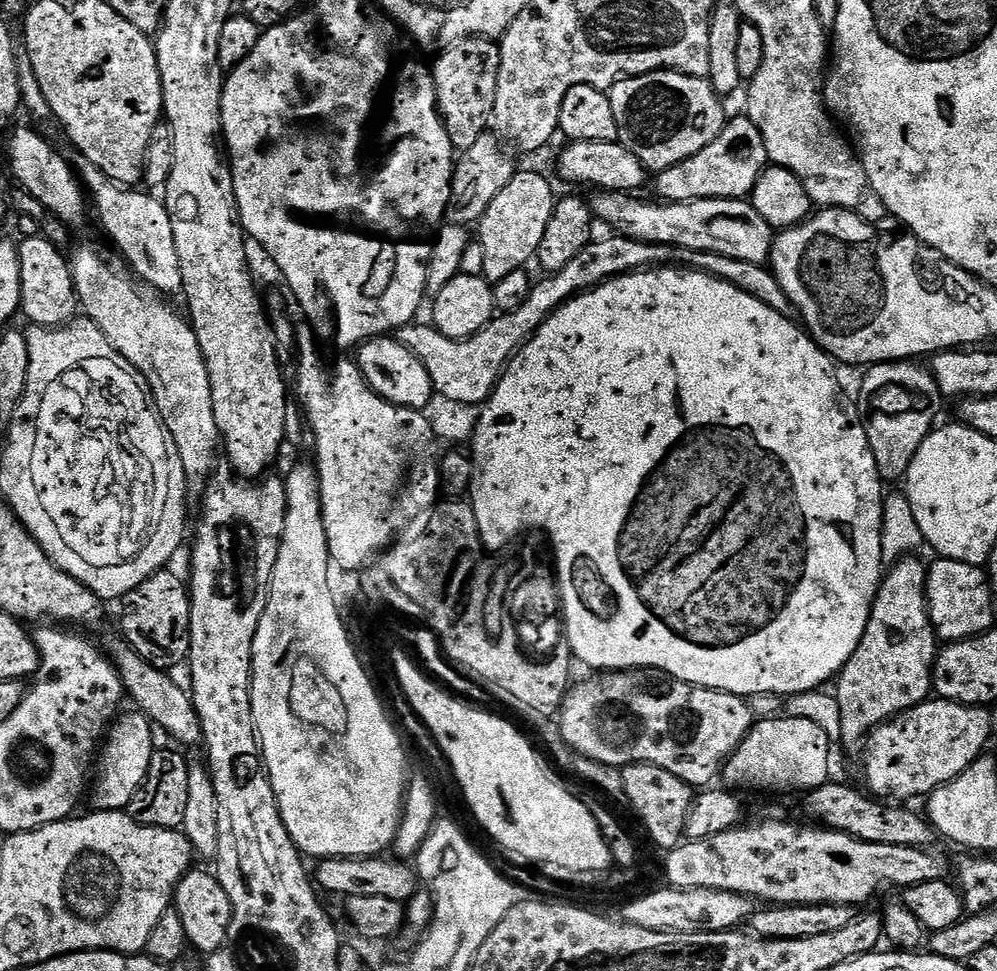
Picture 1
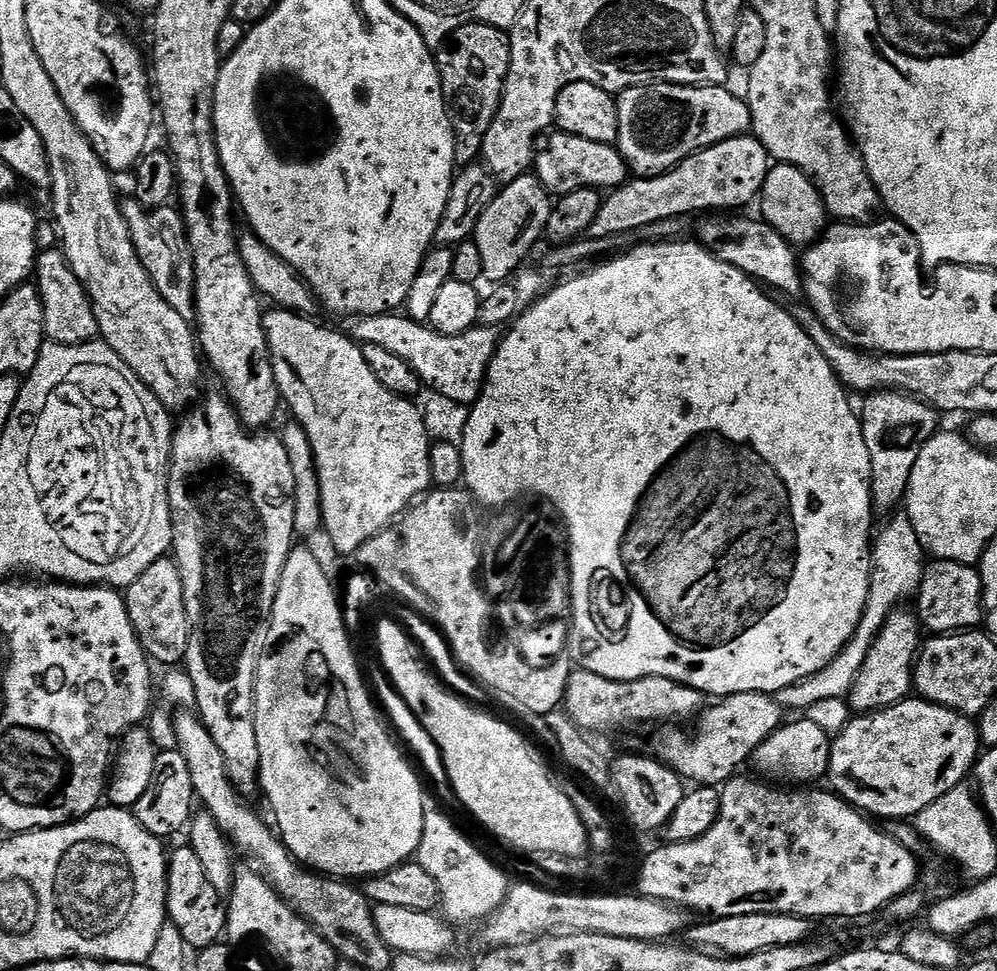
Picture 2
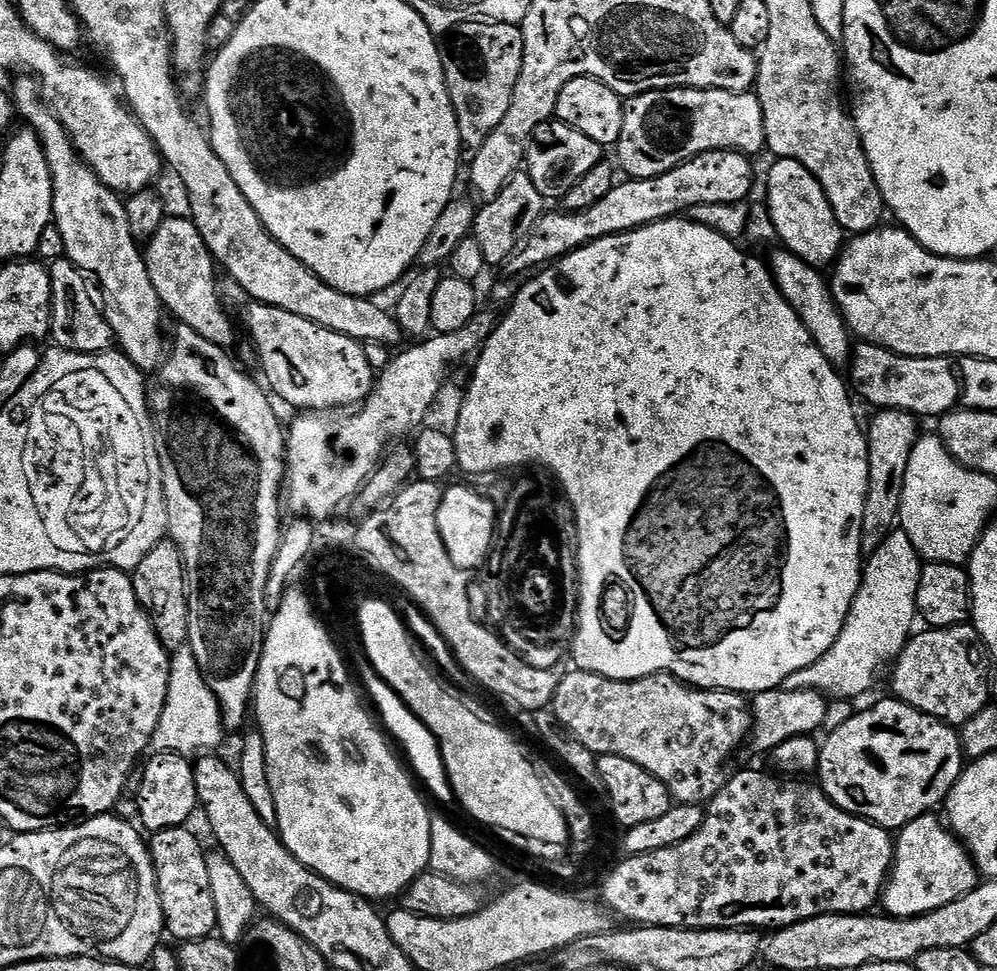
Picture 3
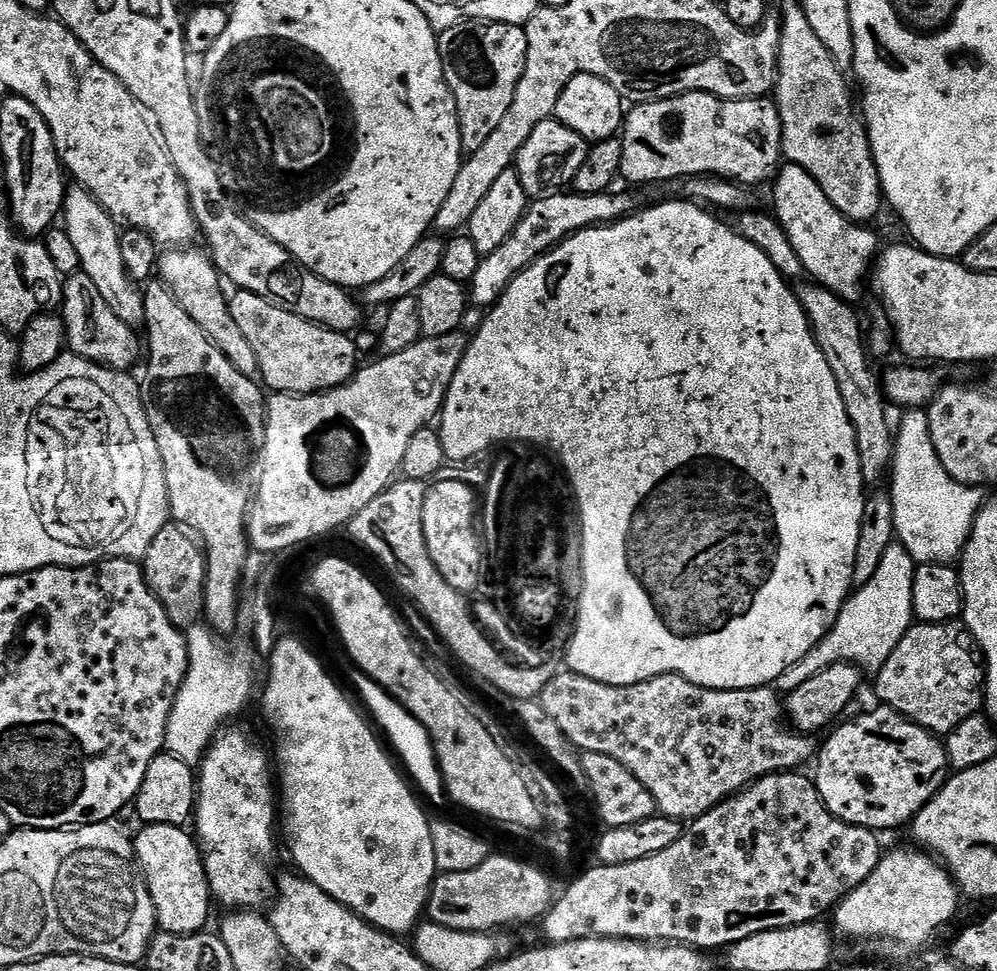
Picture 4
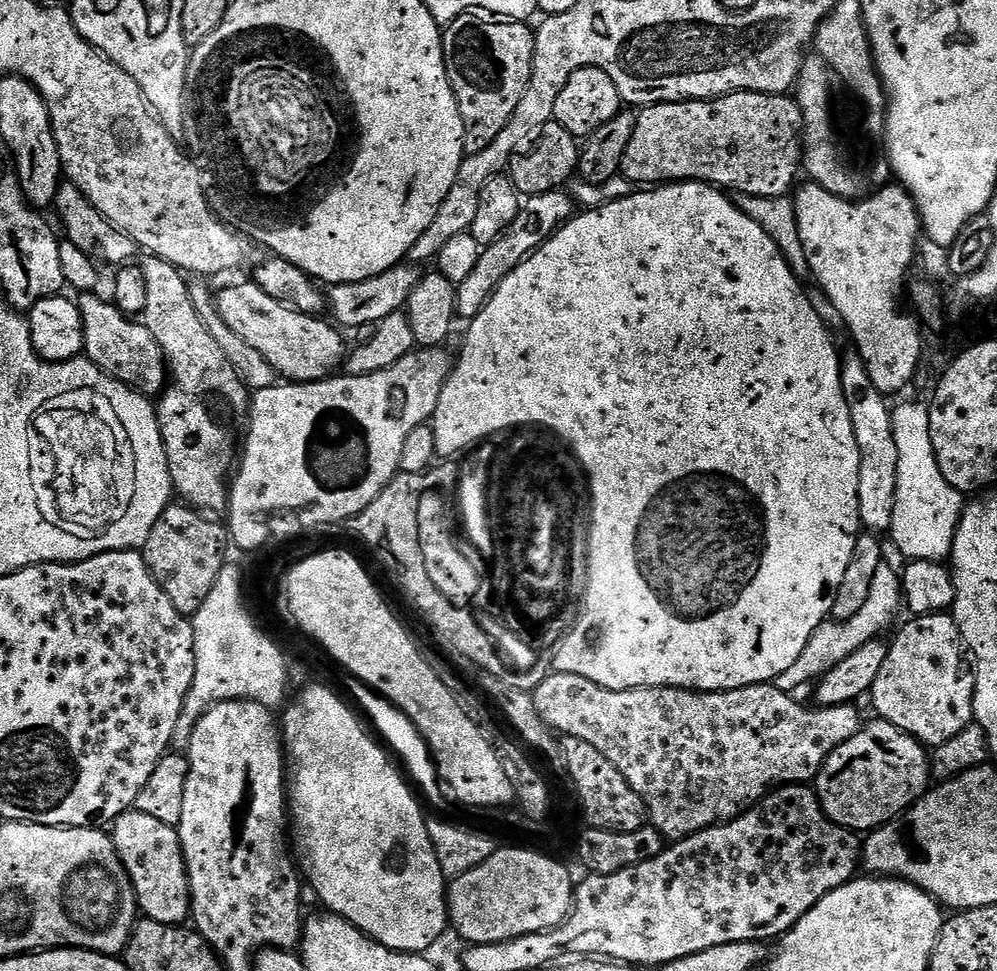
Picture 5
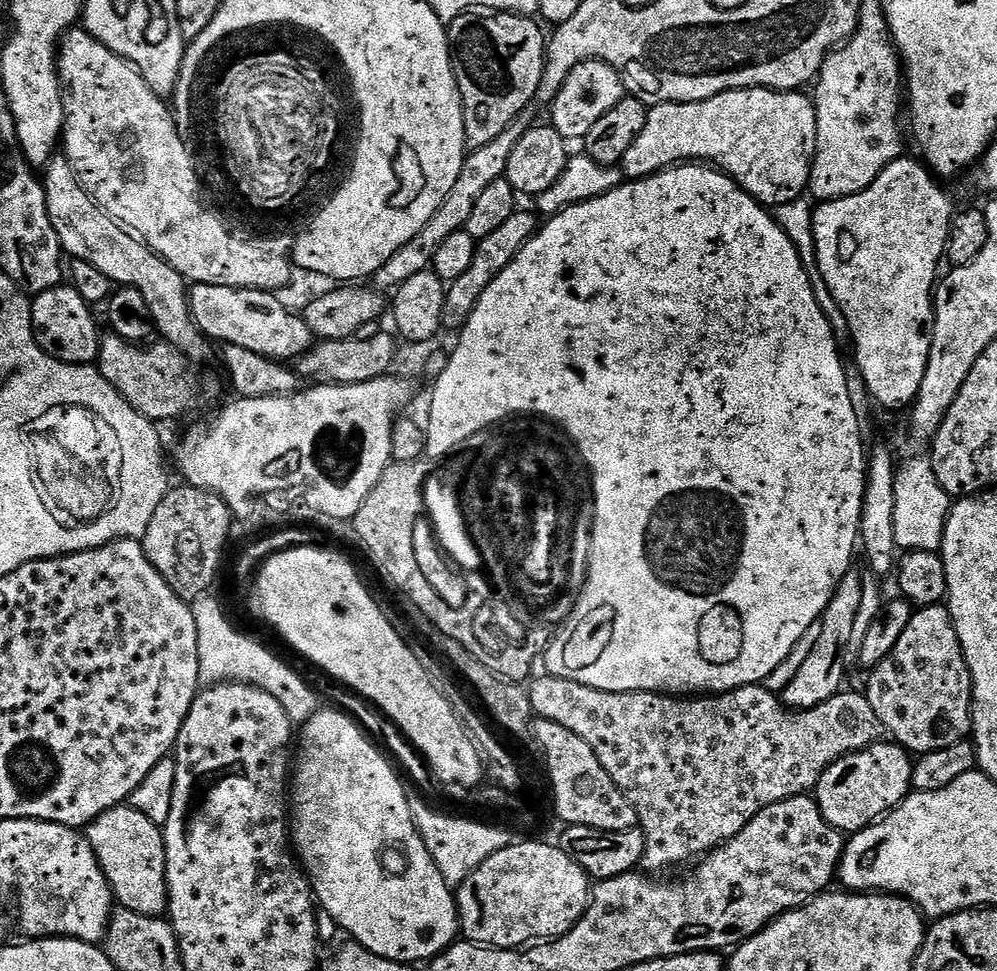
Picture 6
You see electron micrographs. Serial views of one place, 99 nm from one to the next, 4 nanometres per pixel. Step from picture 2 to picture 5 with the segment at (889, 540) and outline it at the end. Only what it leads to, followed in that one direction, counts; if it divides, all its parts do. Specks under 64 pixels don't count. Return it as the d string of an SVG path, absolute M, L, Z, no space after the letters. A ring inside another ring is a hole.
M880 571L874 578L874 586L870 586L870 598L866 598L866 606L862 606L862 610L858 610L858 614L854 618L843 622L820 624L818 630L814 630L810 642L806 642L806 650L802 650L802 654L798 654L798 662L794 662L794 666L790 666L790 670L786 670L786 674L778 674L778 678L774 682L776 688L789 694L795 693L797 691L795 688L819 681L825 672L838 666L838 662L850 658L850 654L854 654L854 650L858 650L858 646L866 646L866 642L877 639L881 635L880 631L899 612L902 612L900 578L899 571L892 572L889 576L887 576L887 571Z

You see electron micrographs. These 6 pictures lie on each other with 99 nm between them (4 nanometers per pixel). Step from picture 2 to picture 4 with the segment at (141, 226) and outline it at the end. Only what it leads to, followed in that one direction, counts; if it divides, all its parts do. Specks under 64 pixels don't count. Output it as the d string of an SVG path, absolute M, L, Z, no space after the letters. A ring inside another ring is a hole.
M188 246L183 250L164 250L159 253L158 276L165 286L172 291L174 298L178 298L178 306L202 326L202 330L222 350L226 358L241 372L253 378L260 376L258 358L254 354L254 346L246 342L246 334L242 334L242 329L238 322L234 322L234 314L230 314L228 305L229 297L224 296L225 285L222 277L212 257L207 251L199 252L196 246Z

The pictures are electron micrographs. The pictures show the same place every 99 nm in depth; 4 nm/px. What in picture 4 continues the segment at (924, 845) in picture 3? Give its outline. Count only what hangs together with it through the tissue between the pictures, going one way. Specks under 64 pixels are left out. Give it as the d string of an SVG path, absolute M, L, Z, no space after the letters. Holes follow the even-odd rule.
M911 847L885 851L874 874L836 905L838 932L858 940L889 940L904 948L918 948L930 943L936 931L955 918L962 901L956 881L935 855Z

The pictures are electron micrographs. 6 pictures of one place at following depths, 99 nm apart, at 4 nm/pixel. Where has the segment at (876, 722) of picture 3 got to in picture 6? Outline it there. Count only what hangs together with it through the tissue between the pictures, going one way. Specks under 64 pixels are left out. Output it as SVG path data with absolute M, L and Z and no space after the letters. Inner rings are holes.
M877 742L861 752L852 752L834 762L816 783L814 799L822 810L826 822L840 832L851 834L869 828L888 815L908 797L912 787L913 757L907 748L895 742Z

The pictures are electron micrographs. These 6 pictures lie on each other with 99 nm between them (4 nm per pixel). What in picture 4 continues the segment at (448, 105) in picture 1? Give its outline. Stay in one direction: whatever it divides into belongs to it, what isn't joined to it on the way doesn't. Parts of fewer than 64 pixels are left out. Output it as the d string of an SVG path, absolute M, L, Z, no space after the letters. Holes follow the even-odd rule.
M465 22L439 33L444 77L458 110L460 147L465 153L477 152L498 130L506 110L514 102L514 90L526 70L528 43L518 24Z

